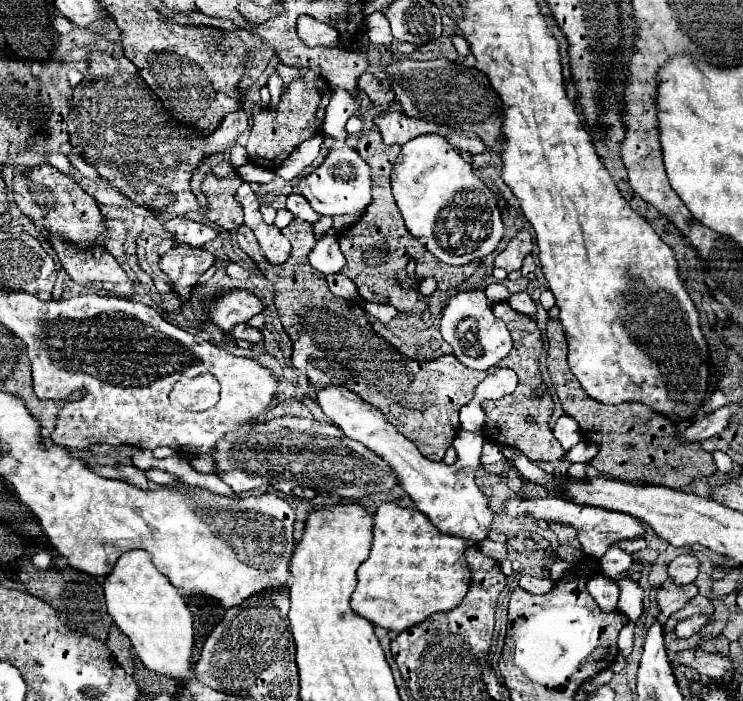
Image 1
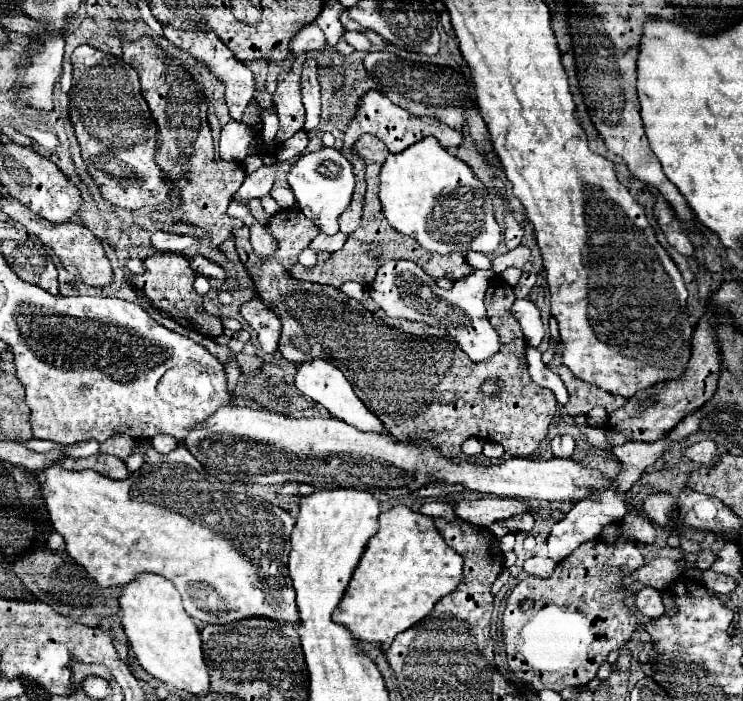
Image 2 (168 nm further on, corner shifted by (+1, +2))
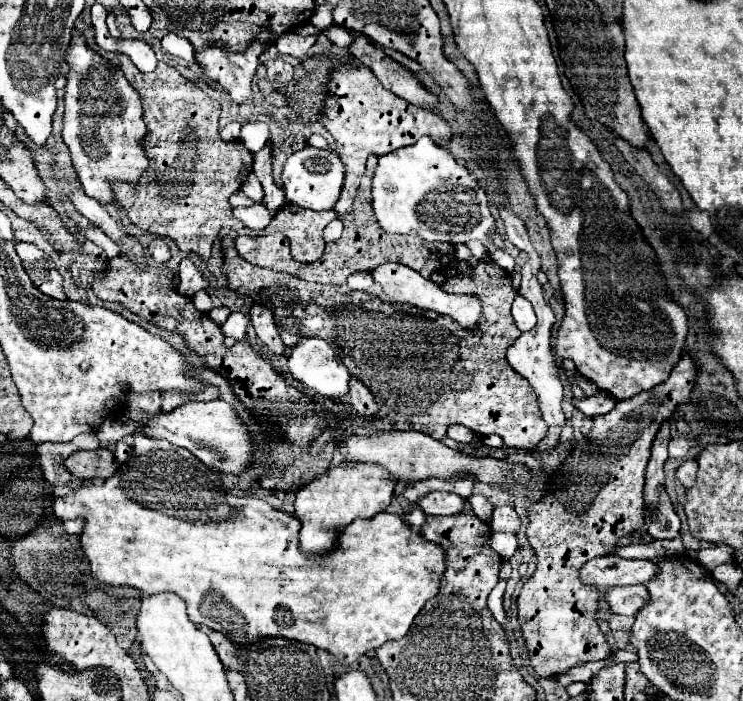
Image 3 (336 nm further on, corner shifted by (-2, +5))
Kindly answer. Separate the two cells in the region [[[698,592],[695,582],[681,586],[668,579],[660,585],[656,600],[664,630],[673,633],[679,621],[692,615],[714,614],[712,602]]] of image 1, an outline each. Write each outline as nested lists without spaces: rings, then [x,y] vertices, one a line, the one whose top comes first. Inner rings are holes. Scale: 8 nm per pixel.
[[[673,579],[663,582],[657,590],[657,606],[659,607],[661,620],[669,619],[671,615],[677,613],[680,608],[686,606],[689,600],[697,596],[699,590],[695,582],[687,585],[677,585]]]
[[[697,594],[697,596],[694,596],[692,600],[689,600],[689,602],[687,602],[685,607],[680,608],[677,613],[674,613],[669,617],[669,619],[666,619],[663,622],[664,630],[669,633],[673,633],[675,626],[679,623],[679,621],[687,619],[692,615],[713,615],[714,607],[711,603],[711,601],[709,601],[701,594]]]

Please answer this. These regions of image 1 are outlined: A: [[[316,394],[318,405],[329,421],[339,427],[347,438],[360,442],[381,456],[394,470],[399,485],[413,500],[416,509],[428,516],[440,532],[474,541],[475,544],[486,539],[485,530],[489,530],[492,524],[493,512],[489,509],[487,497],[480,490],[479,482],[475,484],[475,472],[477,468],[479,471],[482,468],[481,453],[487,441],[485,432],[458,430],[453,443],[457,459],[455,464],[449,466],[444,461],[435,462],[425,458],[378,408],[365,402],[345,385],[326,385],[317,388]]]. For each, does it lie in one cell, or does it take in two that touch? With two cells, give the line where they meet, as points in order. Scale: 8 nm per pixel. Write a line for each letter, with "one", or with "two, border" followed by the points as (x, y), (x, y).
A: one

